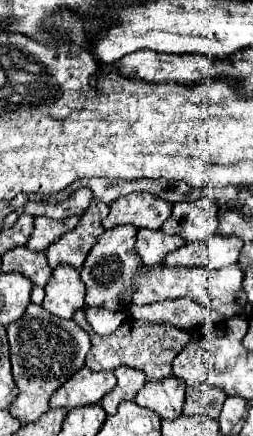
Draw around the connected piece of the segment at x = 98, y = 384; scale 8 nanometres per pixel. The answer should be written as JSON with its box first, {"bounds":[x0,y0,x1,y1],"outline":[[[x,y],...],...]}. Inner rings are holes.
{"bounds":[49,366,115,408],"outline":[[[87,366],[79,370],[53,398],[49,400],[51,408],[75,408],[85,404],[97,404],[105,394],[115,386],[113,372],[93,372]]]}

